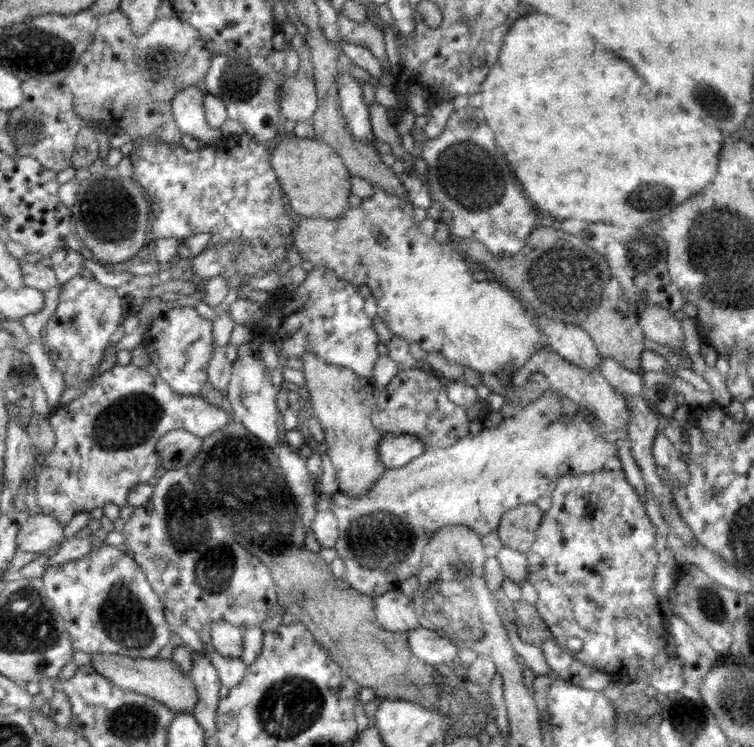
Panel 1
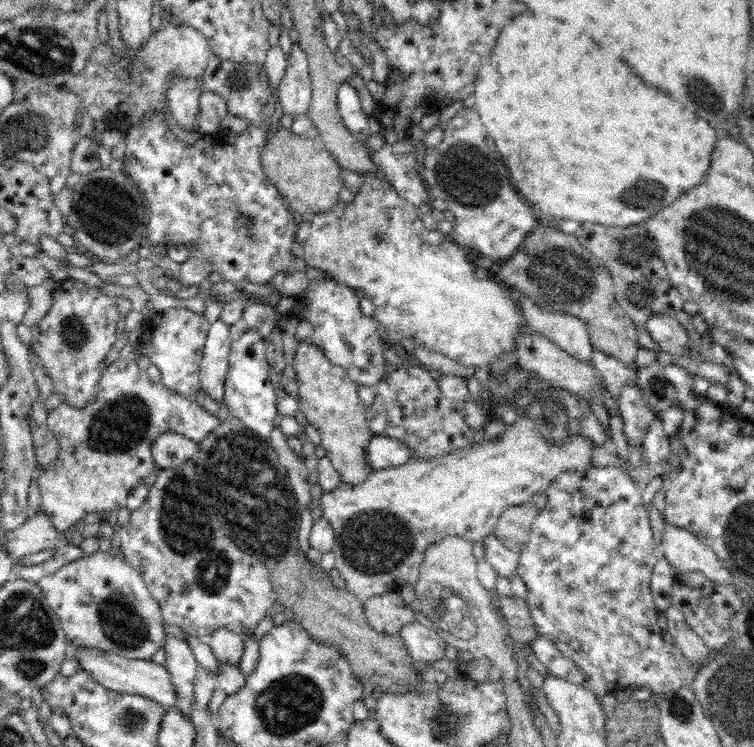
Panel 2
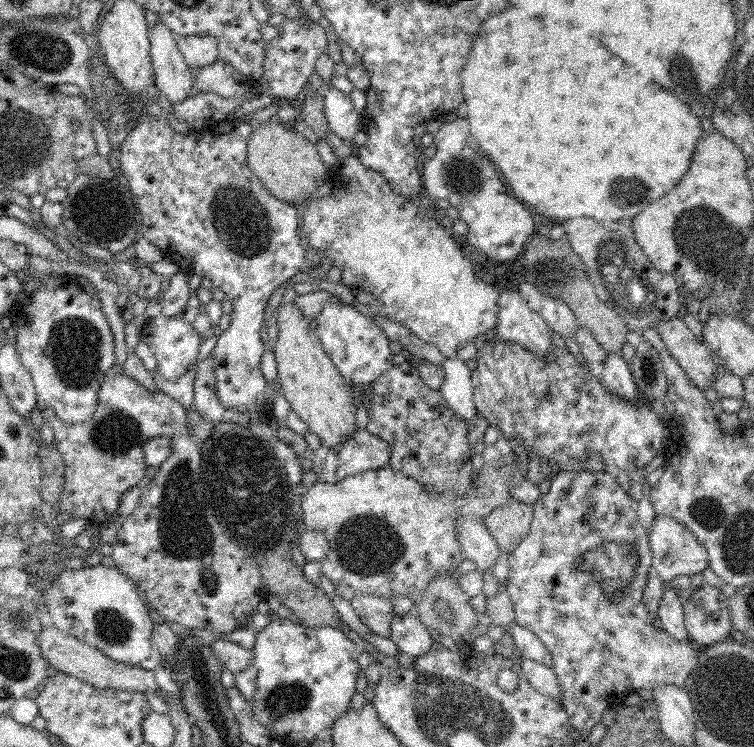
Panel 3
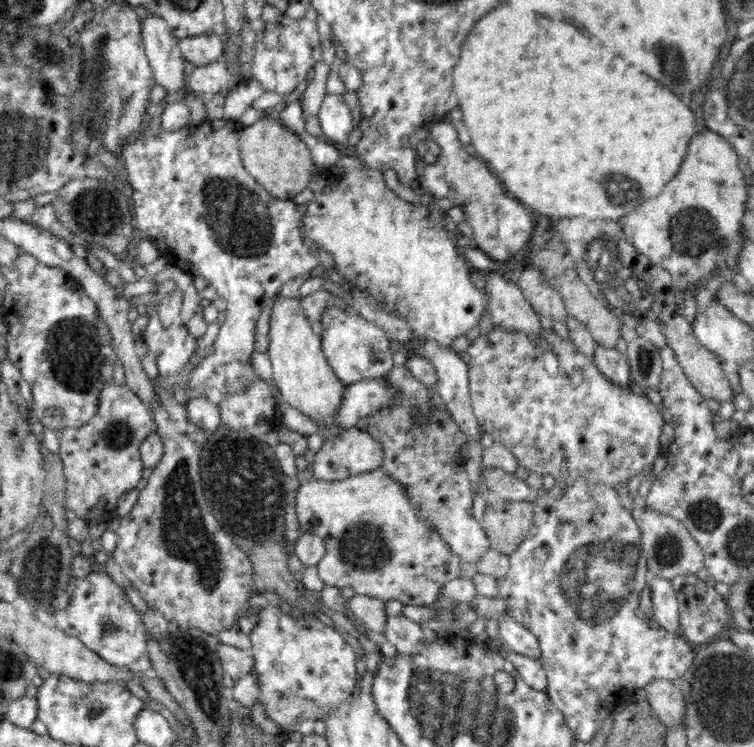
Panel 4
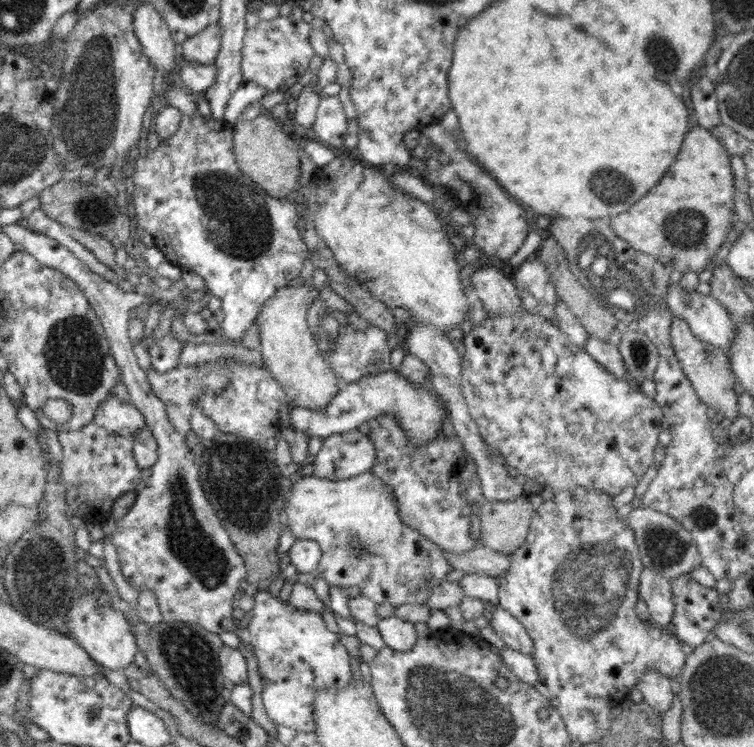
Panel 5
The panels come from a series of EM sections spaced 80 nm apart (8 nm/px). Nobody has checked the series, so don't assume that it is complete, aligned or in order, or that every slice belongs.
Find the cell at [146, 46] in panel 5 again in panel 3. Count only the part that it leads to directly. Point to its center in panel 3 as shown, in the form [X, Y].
[171, 74]

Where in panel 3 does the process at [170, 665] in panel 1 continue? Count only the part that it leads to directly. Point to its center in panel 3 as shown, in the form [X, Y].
[68, 655]

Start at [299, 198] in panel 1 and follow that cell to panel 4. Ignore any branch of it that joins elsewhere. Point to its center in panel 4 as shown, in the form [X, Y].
[278, 159]

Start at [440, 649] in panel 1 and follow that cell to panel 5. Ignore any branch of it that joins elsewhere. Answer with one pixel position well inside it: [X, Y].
[398, 635]

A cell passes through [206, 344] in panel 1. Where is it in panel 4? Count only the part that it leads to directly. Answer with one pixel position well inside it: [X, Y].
[173, 346]

